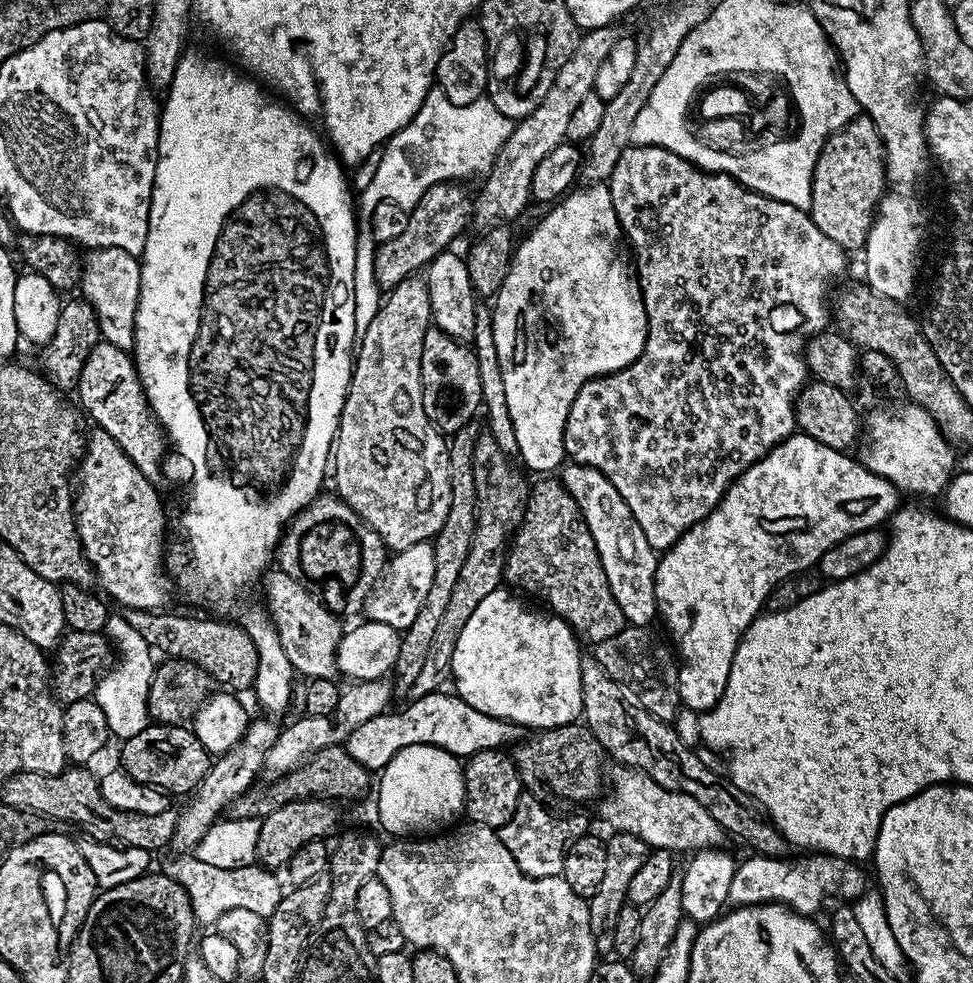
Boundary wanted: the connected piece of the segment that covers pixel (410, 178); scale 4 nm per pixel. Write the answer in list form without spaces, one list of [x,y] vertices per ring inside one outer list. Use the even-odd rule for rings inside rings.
[[[439,86],[433,87],[423,106],[405,128],[398,130],[383,145],[379,153],[380,161],[368,180],[368,185],[357,197],[354,211],[356,213],[356,240],[354,254],[354,294],[355,330],[363,335],[370,322],[377,316],[382,303],[382,290],[374,278],[374,254],[377,242],[370,228],[370,214],[378,202],[398,202],[398,206],[411,210],[418,206],[422,194],[435,184],[467,181],[467,176],[479,177],[487,173],[496,160],[498,150],[510,138],[514,121],[506,118],[490,98],[481,98],[470,102],[470,106],[454,106],[446,98]]]

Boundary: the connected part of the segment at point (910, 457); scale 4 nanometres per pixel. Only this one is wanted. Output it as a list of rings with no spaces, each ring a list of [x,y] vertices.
[[[911,402],[905,403],[905,405],[905,408],[897,416],[891,416],[888,412],[872,412],[869,414],[868,424],[866,420],[869,448],[865,450],[864,456],[862,455],[862,463],[876,476],[882,477],[883,480],[889,480],[901,493],[913,492],[916,496],[932,496],[935,492],[936,495],[943,493],[948,486],[948,481],[954,475],[954,469],[957,467],[957,465],[955,466],[957,449],[953,447],[948,437],[941,432],[934,422],[934,418],[930,418],[930,414],[926,414],[926,410],[922,410]]]

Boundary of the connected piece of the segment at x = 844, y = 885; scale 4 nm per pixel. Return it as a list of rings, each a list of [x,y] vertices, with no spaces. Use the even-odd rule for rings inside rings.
[[[759,854],[749,857],[749,860],[741,859],[737,863],[734,878],[730,878],[729,905],[747,906],[775,902],[791,908],[793,912],[811,917],[823,896],[840,896],[836,898],[844,902],[855,902],[866,891],[864,872],[860,869],[863,867],[851,860],[844,860],[841,856],[800,854],[797,860]]]

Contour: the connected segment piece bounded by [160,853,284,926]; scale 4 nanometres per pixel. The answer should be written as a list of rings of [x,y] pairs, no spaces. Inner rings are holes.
[[[181,853],[169,857],[160,868],[161,873],[173,878],[186,890],[187,896],[191,899],[192,912],[197,923],[202,926],[215,925],[217,918],[226,910],[238,908],[251,910],[267,920],[277,909],[284,893],[284,886],[281,886],[275,877],[277,875],[257,863],[225,870],[222,867],[207,865],[195,854]]]

